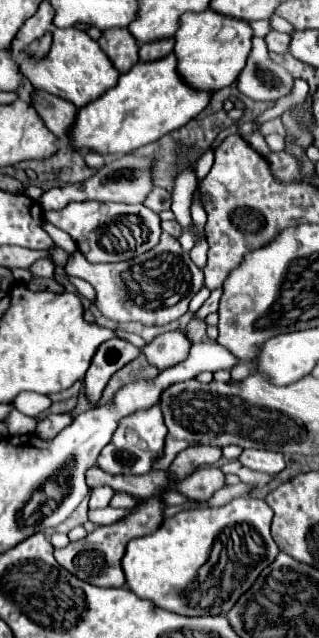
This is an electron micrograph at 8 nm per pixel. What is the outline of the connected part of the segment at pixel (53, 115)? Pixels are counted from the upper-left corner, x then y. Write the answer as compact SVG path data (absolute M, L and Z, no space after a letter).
M35 91L31 105L35 107L37 115L43 119L45 127L57 135L57 137L65 137L67 129L73 123L73 115L77 113L77 107L67 101L67 99L59 99L57 95L51 95L47 91Z

